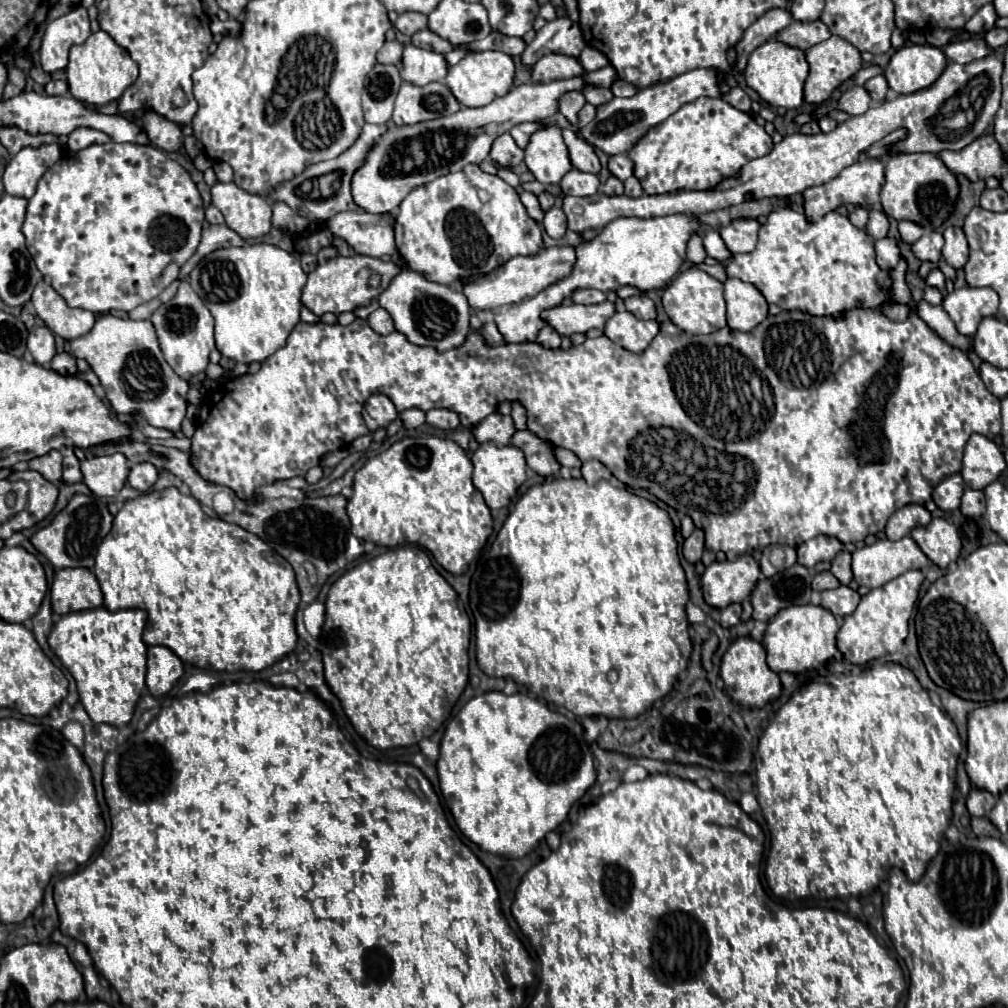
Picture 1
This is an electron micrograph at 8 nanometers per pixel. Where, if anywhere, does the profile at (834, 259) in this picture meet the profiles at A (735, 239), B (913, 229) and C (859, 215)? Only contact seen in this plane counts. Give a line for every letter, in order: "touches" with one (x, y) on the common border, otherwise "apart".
A: touches (754, 247)
B: apart
C: touches (854, 224)

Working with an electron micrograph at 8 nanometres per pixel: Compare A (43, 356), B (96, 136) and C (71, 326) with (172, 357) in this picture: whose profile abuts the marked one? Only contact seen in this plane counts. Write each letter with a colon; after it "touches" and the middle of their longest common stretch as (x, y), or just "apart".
A: apart
B: apart
C: apart

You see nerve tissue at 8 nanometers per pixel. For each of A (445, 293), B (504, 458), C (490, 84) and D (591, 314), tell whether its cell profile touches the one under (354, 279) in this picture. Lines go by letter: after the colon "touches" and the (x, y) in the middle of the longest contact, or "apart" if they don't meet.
A: touches (389, 284)
B: apart
C: apart
D: apart

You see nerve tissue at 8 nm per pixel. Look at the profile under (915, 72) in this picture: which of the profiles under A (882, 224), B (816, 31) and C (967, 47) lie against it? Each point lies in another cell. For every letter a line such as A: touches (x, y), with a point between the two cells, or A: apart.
A: apart
B: apart
C: touches (944, 54)

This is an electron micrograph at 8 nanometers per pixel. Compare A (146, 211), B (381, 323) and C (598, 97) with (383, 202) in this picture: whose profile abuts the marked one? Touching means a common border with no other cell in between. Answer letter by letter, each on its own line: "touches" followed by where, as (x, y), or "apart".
A: apart
B: apart
C: touches (595, 85)

